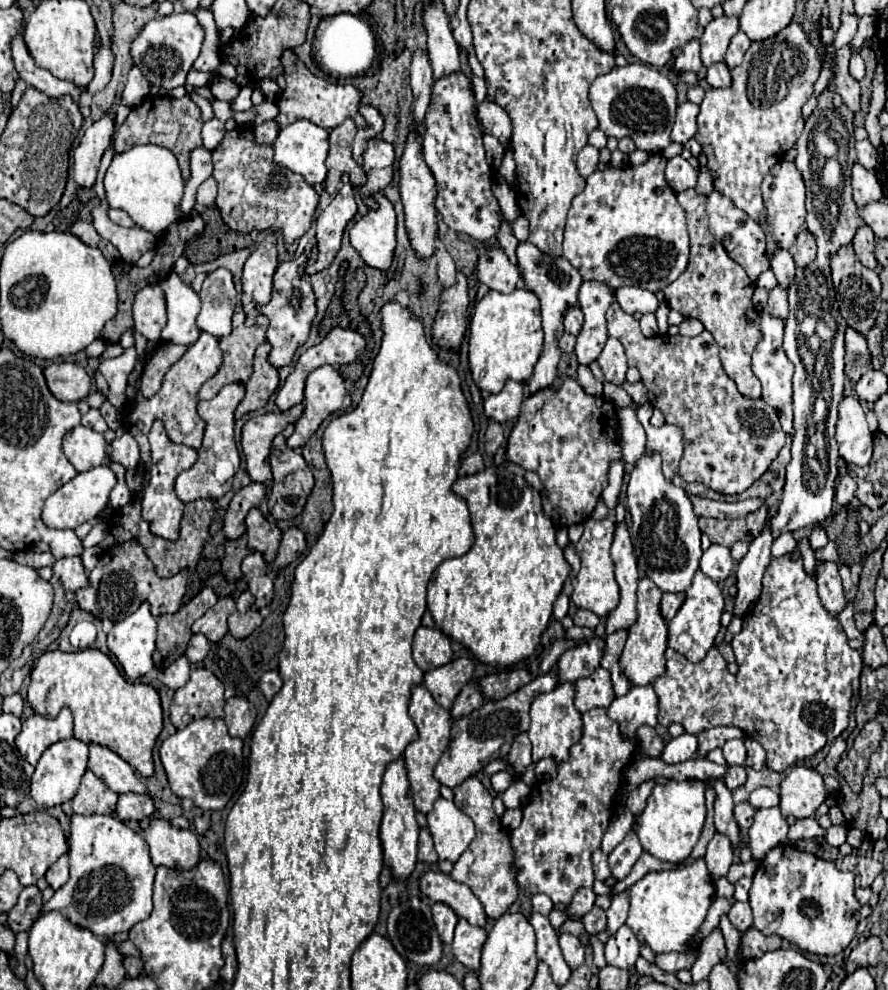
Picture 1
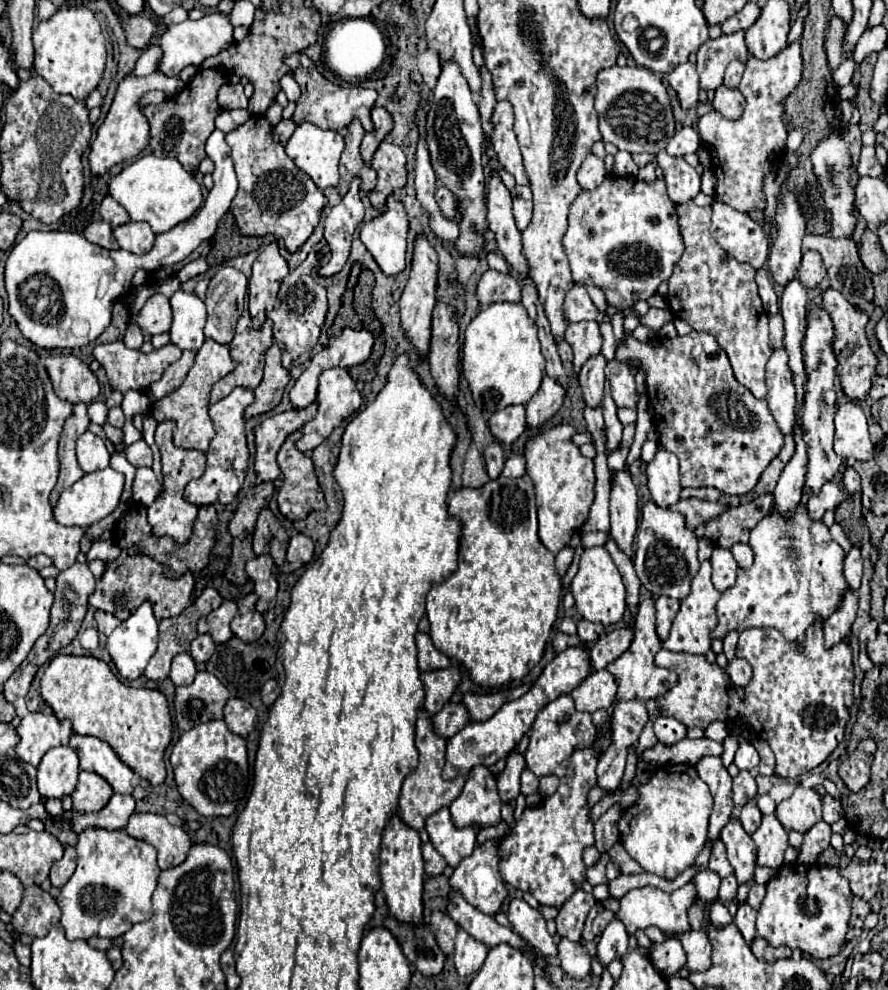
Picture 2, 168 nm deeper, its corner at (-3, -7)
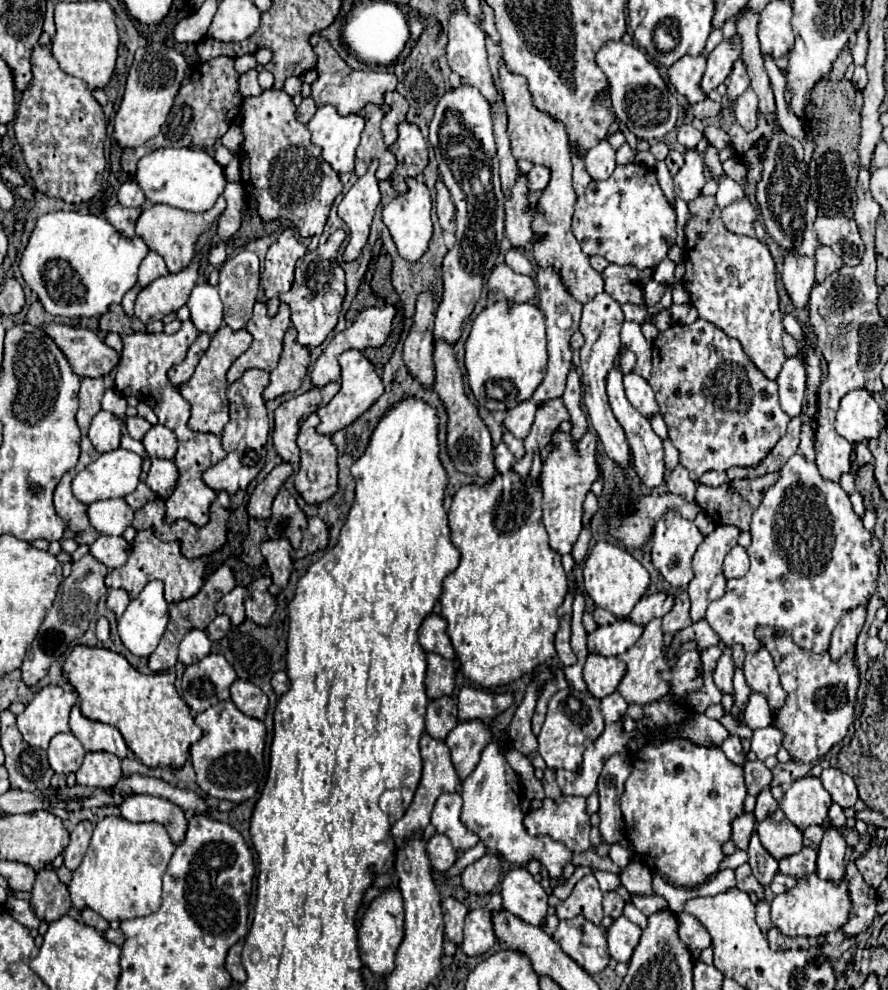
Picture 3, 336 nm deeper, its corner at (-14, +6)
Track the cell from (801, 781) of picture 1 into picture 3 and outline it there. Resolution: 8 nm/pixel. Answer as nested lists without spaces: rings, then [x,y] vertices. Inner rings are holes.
[[[804,776],[786,790],[780,808],[792,824],[804,830],[810,824],[822,824],[828,816],[830,804],[832,798],[824,792],[820,780],[814,776]]]

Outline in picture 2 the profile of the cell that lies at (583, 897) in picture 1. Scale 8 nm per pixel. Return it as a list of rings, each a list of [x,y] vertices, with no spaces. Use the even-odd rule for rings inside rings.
[[[577,889],[559,909],[559,915],[555,917],[557,923],[557,933],[561,937],[567,937],[571,941],[579,941],[581,939],[581,931],[585,925],[585,919],[591,911],[591,907],[595,905],[595,899],[591,893]]]

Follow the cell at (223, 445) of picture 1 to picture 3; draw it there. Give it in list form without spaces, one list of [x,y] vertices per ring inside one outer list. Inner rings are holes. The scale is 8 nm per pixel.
[[[254,368],[254,370],[246,370],[242,378],[238,378],[226,392],[228,402],[230,402],[230,422],[226,424],[224,436],[222,436],[226,458],[210,466],[202,474],[202,480],[206,482],[206,486],[210,486],[216,492],[224,490],[228,494],[234,494],[238,490],[244,490],[264,466],[266,442],[268,442],[268,430],[270,430],[266,406],[262,400],[262,390],[266,386],[268,386],[268,372]]]

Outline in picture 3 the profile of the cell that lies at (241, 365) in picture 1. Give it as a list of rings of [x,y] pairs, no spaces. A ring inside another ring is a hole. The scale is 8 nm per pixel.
[[[256,302],[254,314],[246,324],[246,330],[252,334],[252,346],[230,366],[228,384],[236,382],[246,370],[274,370],[282,352],[282,336],[290,326],[290,310],[288,304],[280,304],[280,310],[274,318],[268,318],[266,304]]]

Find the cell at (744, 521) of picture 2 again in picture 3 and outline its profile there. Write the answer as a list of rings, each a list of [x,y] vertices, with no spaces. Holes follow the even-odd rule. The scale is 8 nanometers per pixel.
[[[766,474],[754,480],[734,480],[718,488],[700,484],[696,500],[714,524],[732,524],[740,532],[748,532],[752,512],[760,506],[764,492],[776,484],[778,478],[778,474]]]

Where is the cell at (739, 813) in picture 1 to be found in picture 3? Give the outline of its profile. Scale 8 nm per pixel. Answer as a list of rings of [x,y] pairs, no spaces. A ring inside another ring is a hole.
[[[764,788],[764,790],[758,794],[758,798],[756,798],[754,816],[756,816],[756,820],[760,822],[760,820],[764,820],[764,818],[772,816],[772,812],[776,812],[776,808],[778,808],[778,802],[772,798],[770,790],[768,790],[768,788]]]

